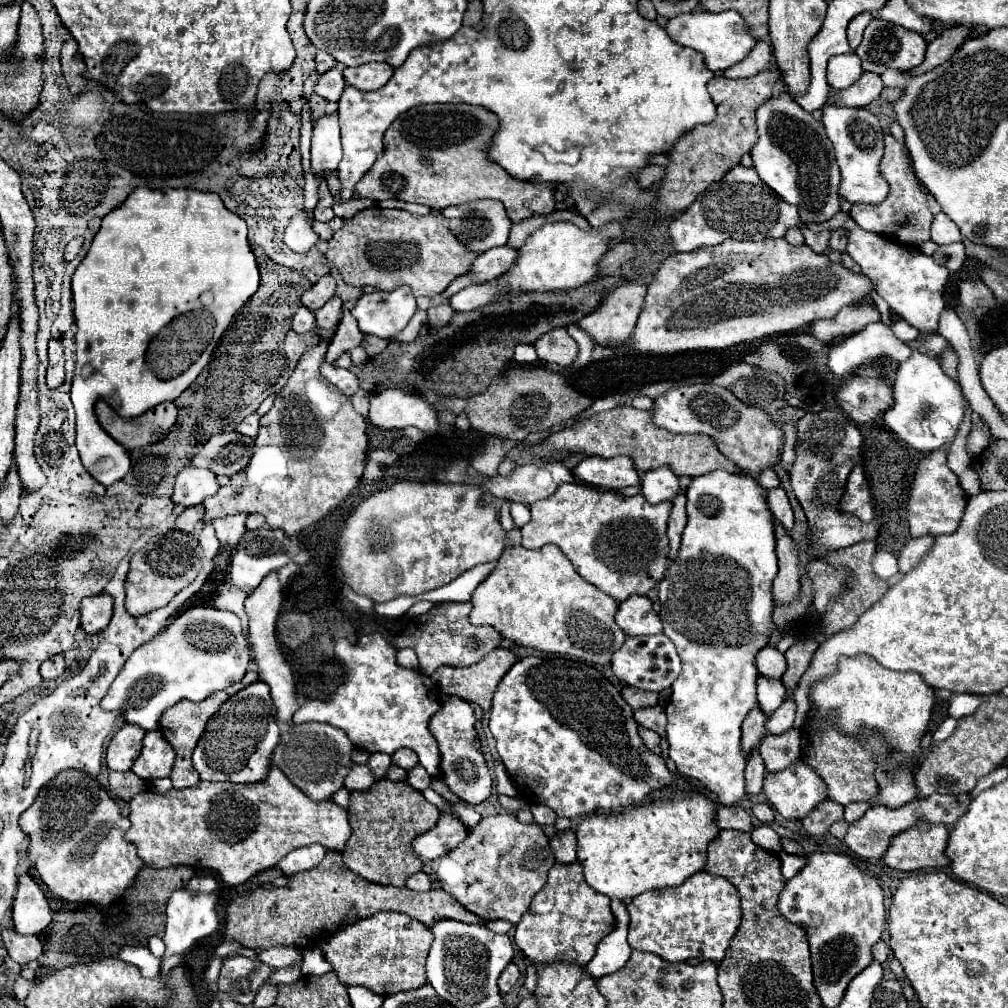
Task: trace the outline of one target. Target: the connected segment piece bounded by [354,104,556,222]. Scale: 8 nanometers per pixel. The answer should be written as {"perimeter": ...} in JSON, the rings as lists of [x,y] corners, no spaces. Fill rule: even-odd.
{"perimeter":[[[422,104],[410,108],[400,114],[384,134],[384,152],[378,156],[374,166],[366,172],[366,176],[354,186],[354,192],[360,198],[370,200],[388,200],[398,198],[404,202],[426,204],[432,210],[442,210],[448,206],[458,206],[474,200],[500,200],[506,208],[506,214],[512,222],[520,222],[534,214],[550,214],[556,206],[554,202],[554,186],[552,184],[532,184],[520,182],[508,176],[498,164],[488,160],[488,142],[498,128],[496,116],[482,106],[468,104]]]}

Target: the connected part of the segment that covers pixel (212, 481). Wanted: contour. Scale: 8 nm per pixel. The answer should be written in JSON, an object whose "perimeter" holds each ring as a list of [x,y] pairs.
{"perimeter":[[[184,466],[178,476],[176,476],[176,486],[172,494],[172,502],[180,504],[184,508],[198,506],[202,500],[208,496],[214,496],[218,490],[216,476],[212,476],[210,470],[206,468],[194,468],[194,466]]]}

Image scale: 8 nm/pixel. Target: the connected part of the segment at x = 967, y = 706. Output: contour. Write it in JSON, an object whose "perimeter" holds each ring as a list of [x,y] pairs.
{"perimeter":[[[954,694],[950,698],[950,708],[948,708],[948,714],[956,720],[964,718],[964,716],[970,716],[976,712],[976,708],[980,706],[982,702],[982,696],[976,696],[976,694]]]}

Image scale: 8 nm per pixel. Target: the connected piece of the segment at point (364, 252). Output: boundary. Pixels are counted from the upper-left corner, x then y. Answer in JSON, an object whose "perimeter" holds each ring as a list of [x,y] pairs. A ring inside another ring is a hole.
{"perimeter":[[[368,208],[358,212],[354,218],[344,220],[344,226],[334,232],[328,242],[326,258],[336,266],[340,276],[350,286],[374,286],[378,290],[394,290],[400,284],[408,284],[414,296],[436,296],[446,290],[446,286],[458,276],[470,272],[472,262],[478,254],[470,252],[448,228],[448,220],[442,214],[416,216],[404,210],[382,210]]]}

